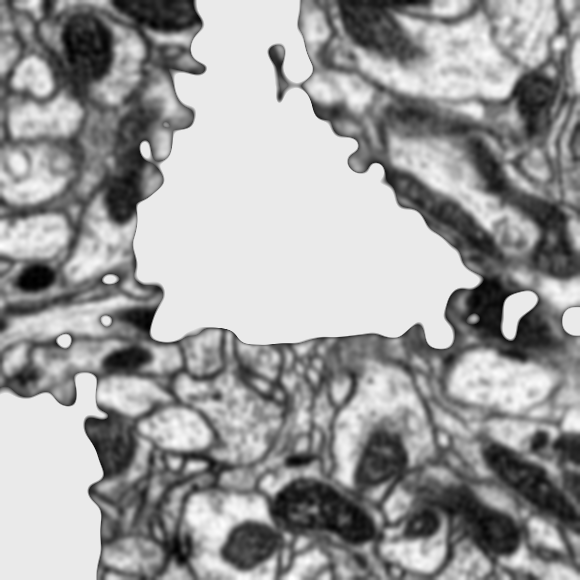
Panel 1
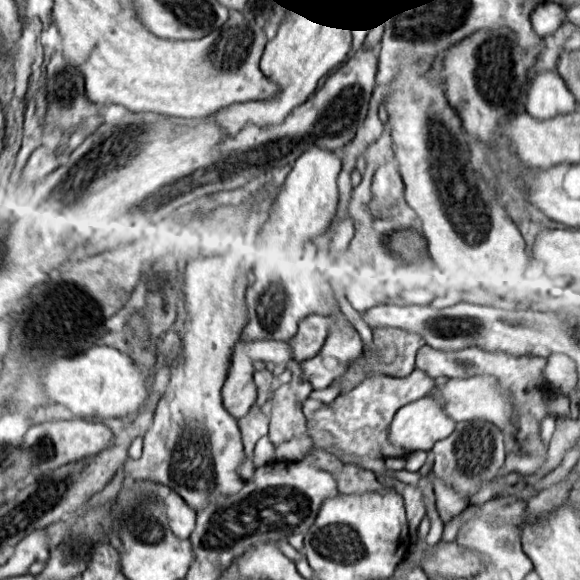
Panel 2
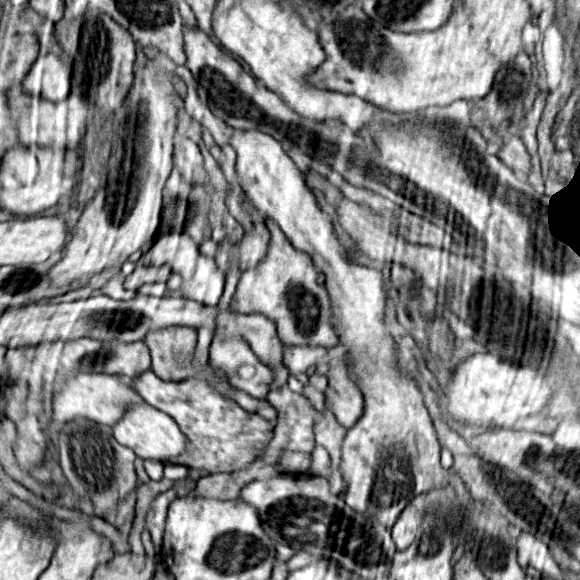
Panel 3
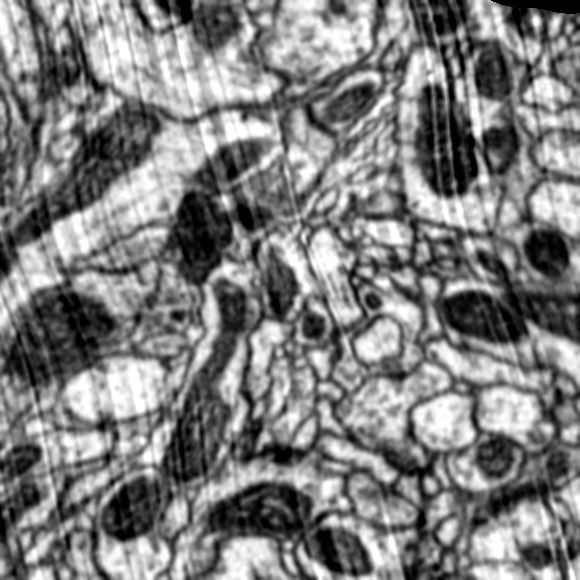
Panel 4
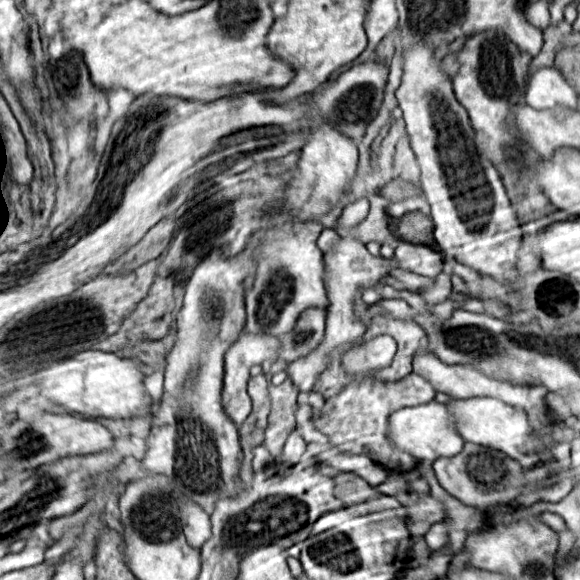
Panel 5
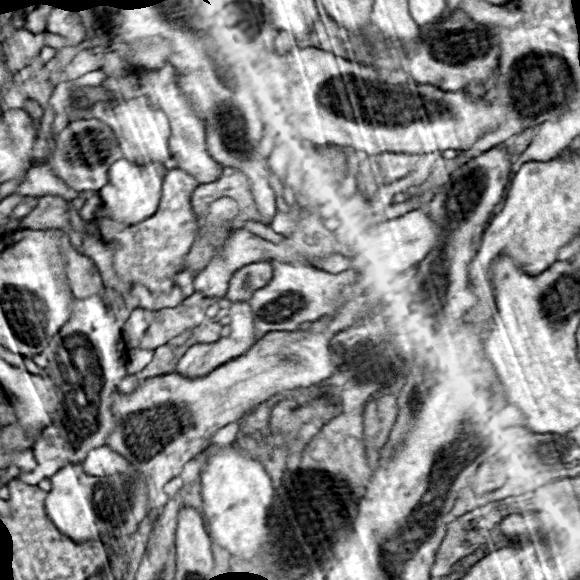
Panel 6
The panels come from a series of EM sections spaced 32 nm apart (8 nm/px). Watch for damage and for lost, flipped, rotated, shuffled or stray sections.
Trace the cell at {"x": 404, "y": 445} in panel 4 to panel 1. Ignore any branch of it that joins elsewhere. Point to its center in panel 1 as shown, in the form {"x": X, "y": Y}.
{"x": 248, "y": 432}

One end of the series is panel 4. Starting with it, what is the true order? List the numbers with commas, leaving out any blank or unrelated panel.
4, 5, 6, 2, 3, 1

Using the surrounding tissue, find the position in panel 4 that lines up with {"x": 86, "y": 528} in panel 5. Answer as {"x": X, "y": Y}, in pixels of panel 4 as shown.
{"x": 59, "y": 535}

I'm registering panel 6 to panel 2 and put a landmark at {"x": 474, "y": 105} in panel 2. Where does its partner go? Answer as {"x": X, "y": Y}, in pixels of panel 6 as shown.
{"x": 437, "y": 70}

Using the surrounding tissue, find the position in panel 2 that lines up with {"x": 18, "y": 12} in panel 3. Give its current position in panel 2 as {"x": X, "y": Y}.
{"x": 576, "y": 26}

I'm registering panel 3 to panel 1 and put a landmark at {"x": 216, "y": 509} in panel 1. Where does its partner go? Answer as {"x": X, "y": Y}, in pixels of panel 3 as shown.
{"x": 198, "y": 516}

